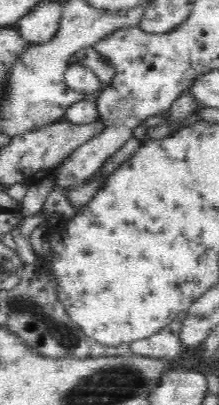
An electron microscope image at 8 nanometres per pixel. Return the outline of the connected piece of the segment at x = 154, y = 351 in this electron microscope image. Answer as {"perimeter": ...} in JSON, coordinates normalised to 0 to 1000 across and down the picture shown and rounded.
{"perimeter":[[[758,812],[685,835],[607,840],[598,864],[635,877],[790,891],[808,901],[808,886],[845,857],[822,830],[795,827],[772,812]]]}

